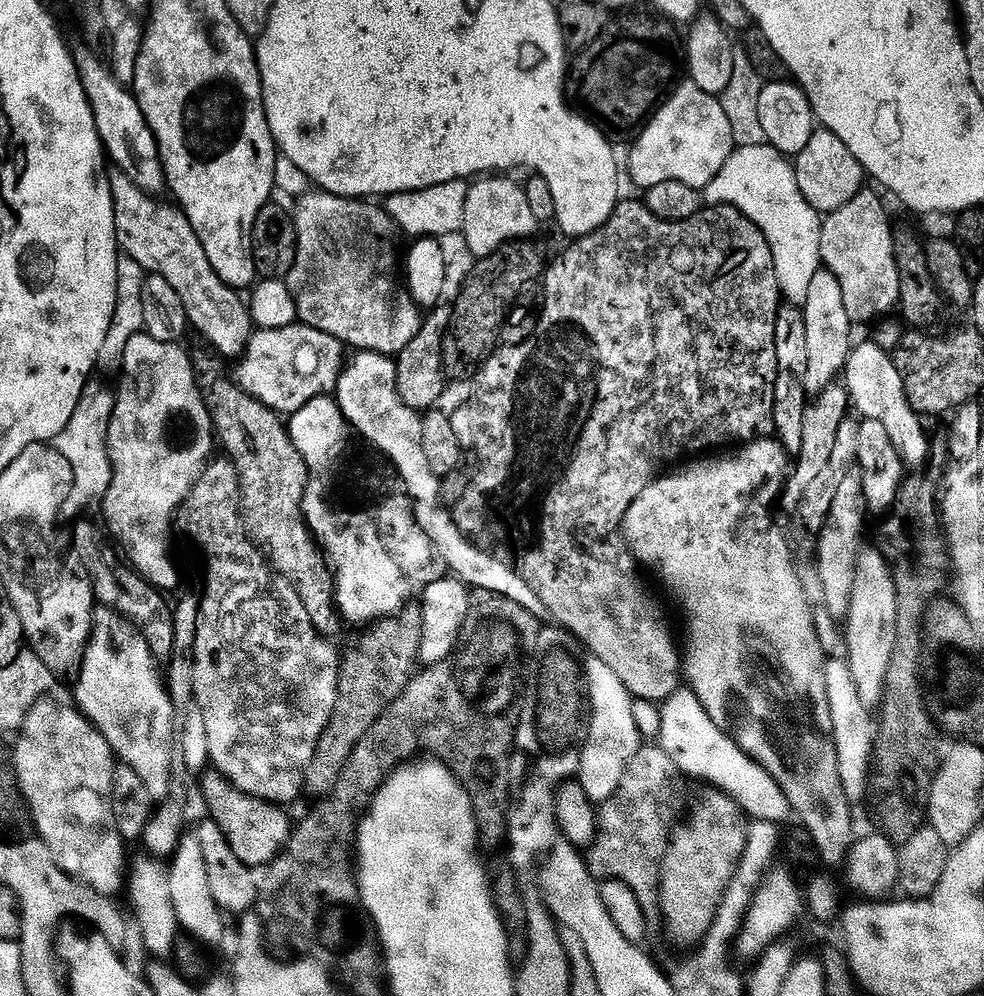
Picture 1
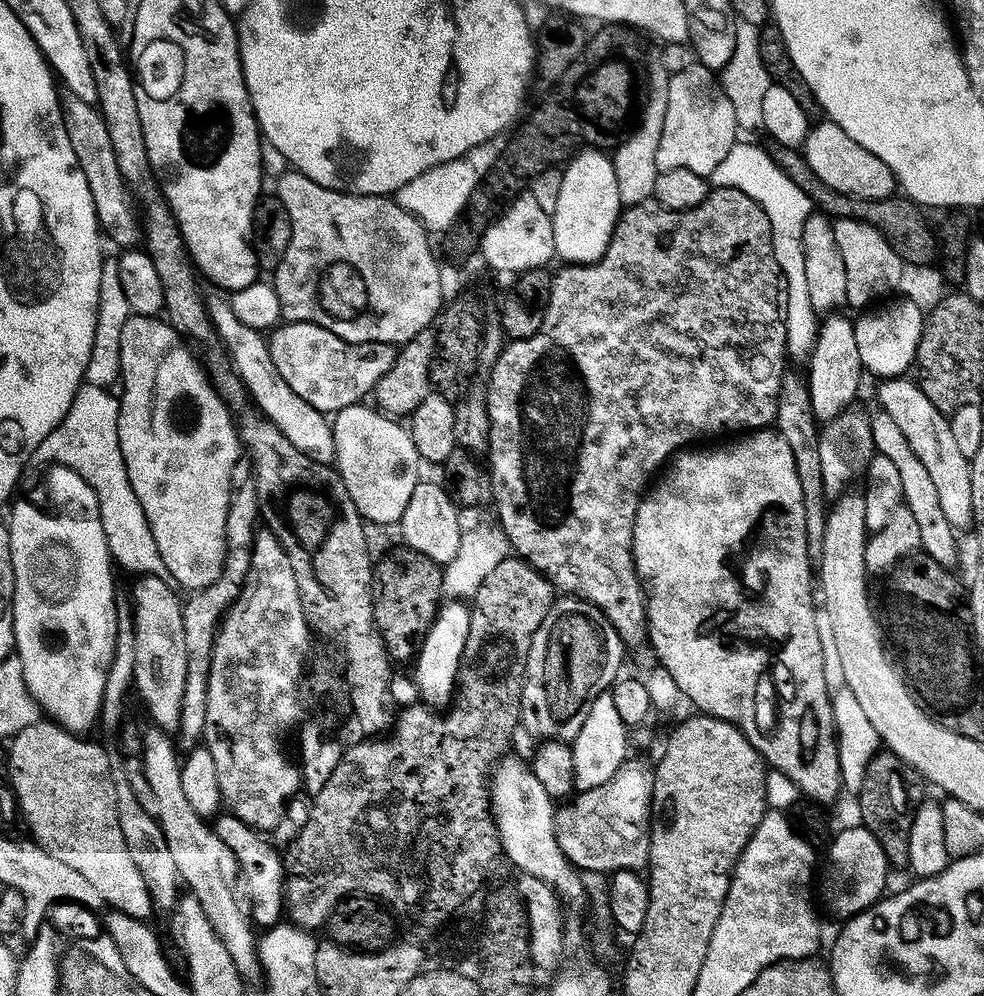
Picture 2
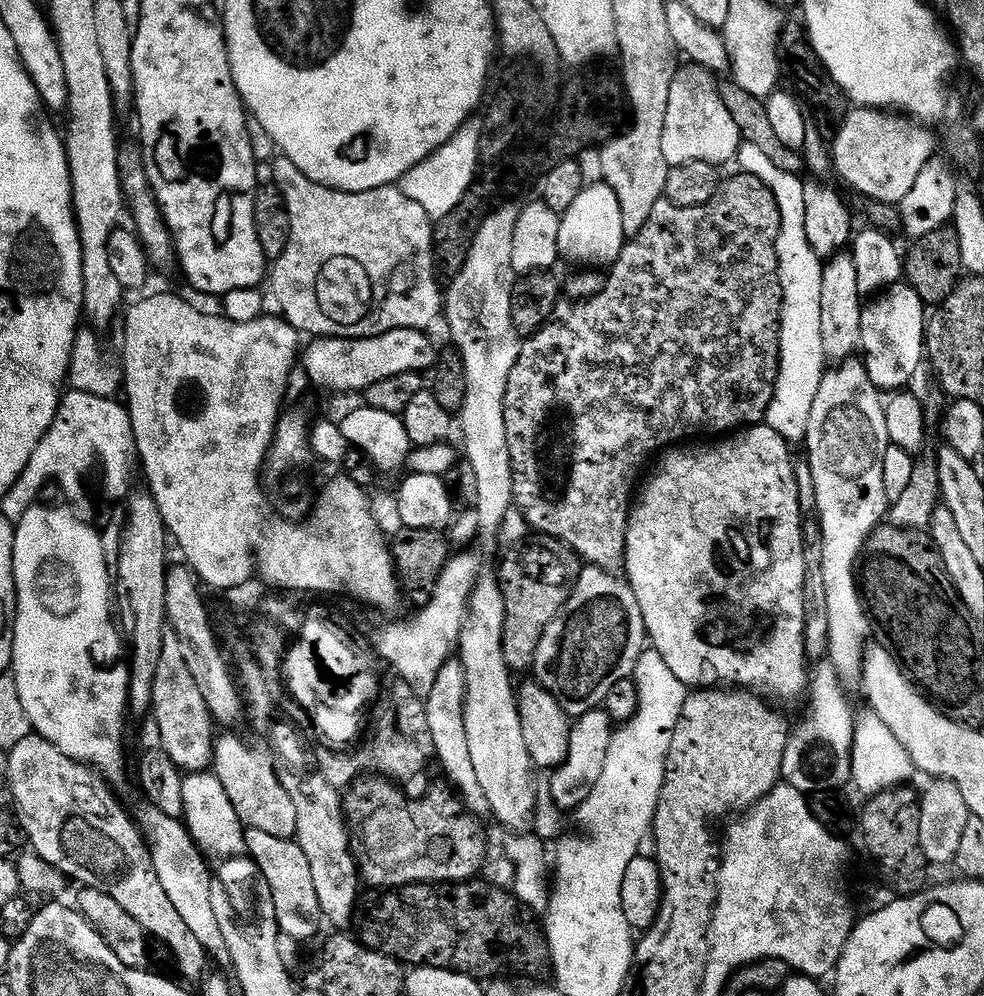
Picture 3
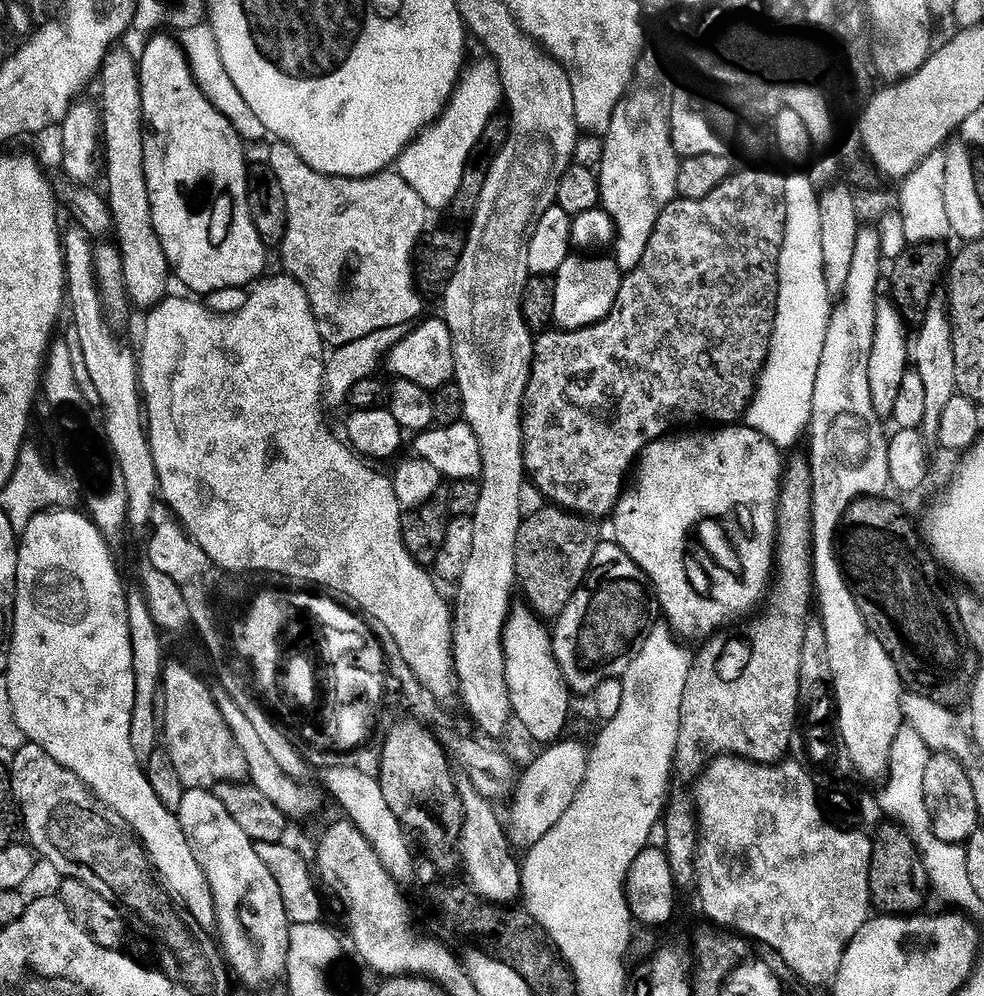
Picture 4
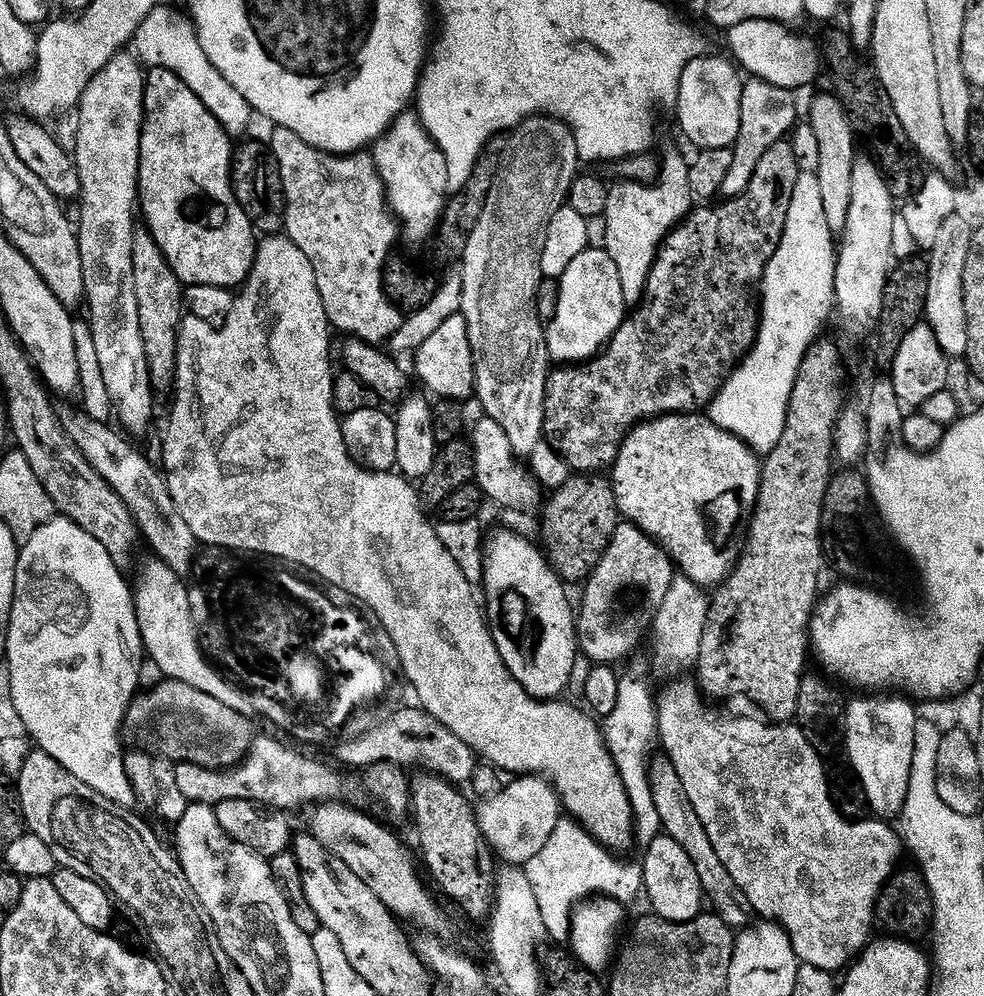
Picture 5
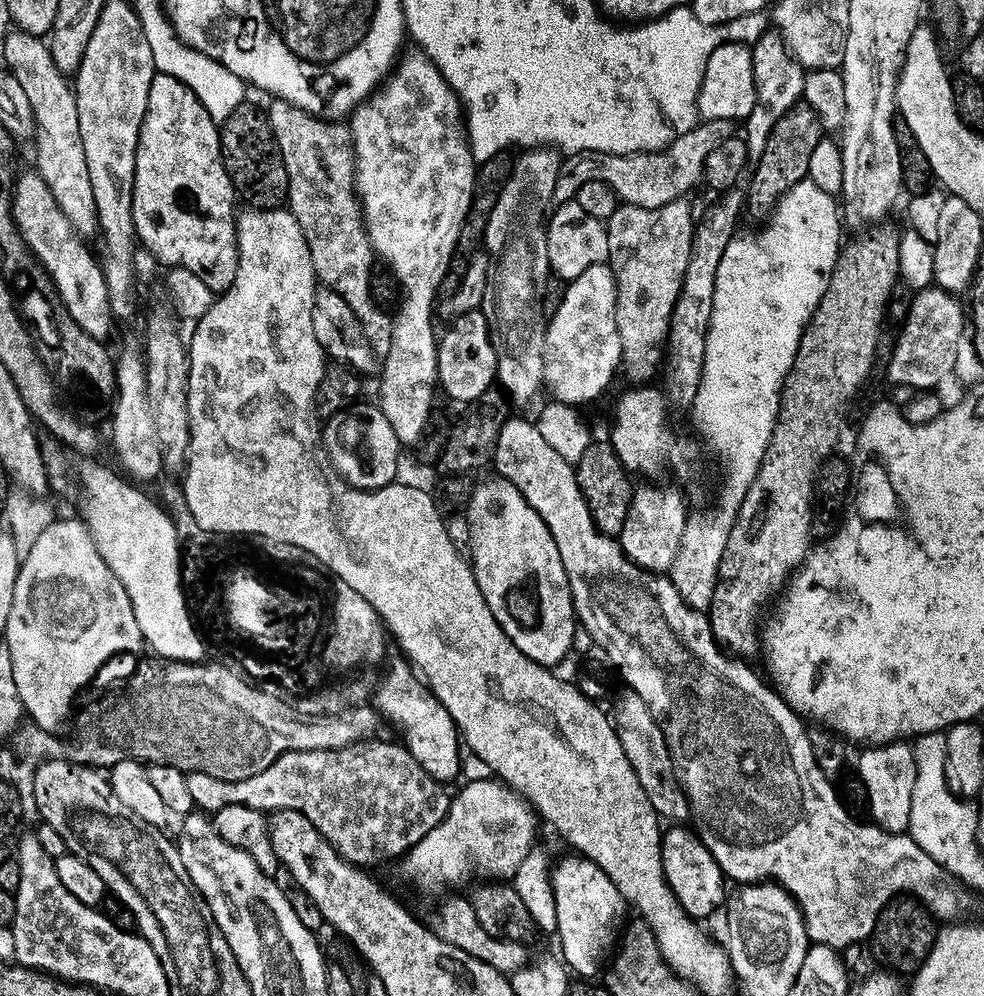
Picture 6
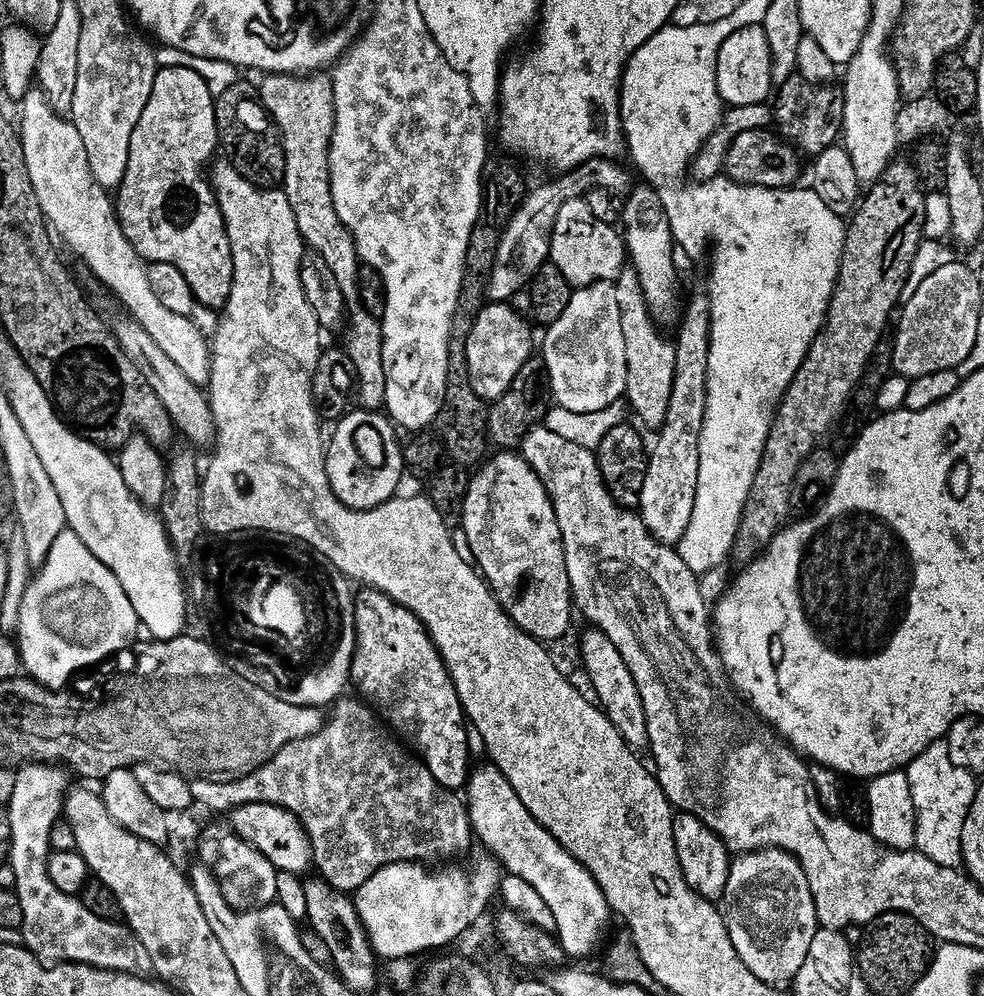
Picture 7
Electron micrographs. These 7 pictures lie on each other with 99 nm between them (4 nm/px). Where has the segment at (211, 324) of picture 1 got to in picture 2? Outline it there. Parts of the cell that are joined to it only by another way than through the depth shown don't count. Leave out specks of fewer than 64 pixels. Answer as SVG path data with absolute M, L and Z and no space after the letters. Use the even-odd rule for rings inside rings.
M65 93L61 104L64 112L64 125L70 137L70 144L78 158L79 166L86 176L94 198L101 231L119 248L135 247L142 238L142 220L133 193L129 191L124 176L118 170L117 155L103 115L95 105L90 105L77 95ZM213 289L212 294L208 294L205 299L205 304L208 308L208 316L211 318L212 325L216 330L216 335L219 336L223 342L224 347L228 351L229 359L232 362L232 366L236 373L239 374L240 380L244 384L244 389L247 395L253 398L255 404L253 404L260 412L261 415L267 417L272 424L281 430L284 437L288 438L290 444L295 446L307 457L313 458L316 462L322 462L323 464L332 464L336 458L336 450L334 448L334 438L331 428L331 423L327 418L327 415L308 404L306 400L303 400L290 388L287 382L284 382L284 378L280 376L274 361L272 360L271 352L269 349L269 341L265 338L265 335L257 328L246 326L234 313L231 299L227 296L227 293L223 289Z

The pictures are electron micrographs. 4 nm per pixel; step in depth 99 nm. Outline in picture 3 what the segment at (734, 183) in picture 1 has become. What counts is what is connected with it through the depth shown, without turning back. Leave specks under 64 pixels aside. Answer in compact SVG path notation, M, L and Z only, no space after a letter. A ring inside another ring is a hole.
M741 141L735 154L737 167L758 177L771 193L779 210L779 236L775 254L778 258L779 280L782 286L780 307L780 369L770 406L764 420L789 442L803 441L810 404L818 391L819 380L826 371L822 350L821 329L821 257L811 248L804 232L804 182L797 174L782 170L755 145Z

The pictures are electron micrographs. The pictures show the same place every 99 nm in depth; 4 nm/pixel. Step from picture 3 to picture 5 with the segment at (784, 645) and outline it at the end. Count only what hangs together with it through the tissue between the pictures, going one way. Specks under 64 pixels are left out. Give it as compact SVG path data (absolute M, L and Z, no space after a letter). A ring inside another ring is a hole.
M694 411L694 412L666 412L666 413L664 413L664 415L662 415L662 416L653 416L653 417L651 417L651 418L649 418L649 419L647 419L647 420L642 420L642 421L640 421L640 422L639 422L639 423L637 423L637 424L634 424L634 425L632 425L632 427L631 427L631 428L629 428L629 430L628 430L628 432L627 432L627 433L625 433L625 435L624 435L624 439L623 439L623 440L621 440L621 441L620 441L620 447L619 447L619 448L617 448L617 449L616 449L616 458L615 458L615 460L613 460L613 461L612 461L612 463L611 463L611 465L610 465L610 479L611 479L611 481L612 481L612 493L613 493L613 494L614 494L614 498L615 498L615 499L616 499L616 511L617 511L617 513L619 513L619 515L620 515L620 516L621 516L621 517L623 517L623 519L624 519L624 520L625 520L625 521L628 521L628 522L631 522L631 523L634 523L634 524L638 524L638 525L640 525L640 527L641 527L641 528L643 528L643 529L645 529L645 530L647 530L647 531L648 531L648 532L649 532L649 533L651 533L651 535L652 535L652 536L653 536L653 537L655 537L655 539L656 539L656 540L657 540L657 541L658 541L658 543L659 543L659 545L660 545L660 547L661 547L661 548L663 548L663 549L664 549L664 551L665 551L665 552L667 552L667 553L668 553L668 555L669 555L669 556L670 556L670 557L671 557L671 560L672 560L672 563L673 563L673 565L675 565L675 567L676 567L676 568L677 568L677 569L679 569L679 571L680 571L680 572L681 572L681 573L684 573L684 575L685 575L685 576L688 576L688 577L689 577L689 579L691 579L691 580L692 580L692 581L693 581L693 582L695 582L695 583L696 583L696 584L699 584L699 585L701 585L701 586L707 586L707 584L709 584L709 586L715 586L715 585L717 585L717 584L719 584L719 583L720 583L720 581L721 581L721 580L723 580L723 579L724 579L724 577L725 577L725 576L727 576L727 574L728 574L728 569L729 569L729 568L731 568L731 567L732 567L732 565L733 565L733 564L735 564L735 562L736 562L736 557L737 557L737 556L739 556L739 555L740 555L740 549L741 549L741 547L742 547L742 533L743 533L743 532L744 532L744 531L745 531L745 528L746 528L746 521L747 521L747 519L748 519L748 517L749 517L749 516L751 516L751 514L752 514L752 508L753 508L753 507L754 507L754 506L755 506L755 505L756 505L756 495L757 495L757 494L758 494L758 486L759 486L759 485L760 485L760 465L761 465L761 461L760 461L760 460L759 460L759 459L758 459L758 456L757 456L757 453L755 453L755 452L753 452L753 451L752 451L752 449L751 449L751 448L749 448L749 447L748 447L748 445L747 445L747 444L745 444L745 443L744 443L744 441L742 441L742 440L740 440L740 439L738 439L738 438L737 438L737 436L734 436L734 435L732 435L732 433L730 433L730 432L728 432L728 431L726 431L726 430L725 430L725 429L724 429L724 428L720 428L720 427L719 427L719 426L718 426L718 425L717 425L717 424L716 424L716 423L715 423L715 422L714 422L714 421L712 421L712 420L710 420L710 419L708 419L708 417L707 417L707 415L704 415L704 414L701 414L701 413L700 413L700 412L699 412L699 411ZM696 480L732 480L732 481L730 481L730 482L729 482L729 484L720 484L720 485L718 485L718 486L717 486L717 488L712 488L712 489L710 489L710 490L709 490L709 492L692 492L692 491L694 491L694 490L695 490L695 488L696 488ZM671 492L692 492L692 493L690 493L690 494L689 494L689 496L688 496L688 501L686 501L686 502L685 502L685 504L660 504L660 499L662 499L662 498L663 498L663 496L668 496L668 495L670 495L670 494L671 494Z

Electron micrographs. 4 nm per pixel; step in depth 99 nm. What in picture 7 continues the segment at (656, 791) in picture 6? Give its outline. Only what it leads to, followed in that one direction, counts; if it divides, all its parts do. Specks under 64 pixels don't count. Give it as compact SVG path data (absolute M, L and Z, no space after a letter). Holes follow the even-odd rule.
M594 626L589 627L580 638L580 652L582 664L596 694L595 699L610 718L623 740L634 750L645 749L648 745L648 727L646 726L645 711L642 707L641 695L638 686L630 674L625 660L618 652L617 647Z

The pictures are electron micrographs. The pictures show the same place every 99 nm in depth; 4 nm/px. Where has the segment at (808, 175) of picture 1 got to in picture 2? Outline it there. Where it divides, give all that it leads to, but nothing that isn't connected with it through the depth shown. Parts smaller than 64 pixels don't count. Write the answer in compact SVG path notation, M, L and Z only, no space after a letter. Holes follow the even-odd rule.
M824 118L816 123L809 127L802 151L810 170L814 170L814 174L818 174L818 178L822 178L826 186L830 186L835 192L863 200L887 200L897 191L896 178L886 162L882 162L882 158L872 156L834 121ZM820 122L821 124L816 124Z

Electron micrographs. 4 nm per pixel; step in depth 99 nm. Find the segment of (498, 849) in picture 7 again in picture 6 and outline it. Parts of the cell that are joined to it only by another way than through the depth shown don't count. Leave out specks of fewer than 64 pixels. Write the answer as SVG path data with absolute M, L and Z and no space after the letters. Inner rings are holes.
M568 854L557 865L553 865L550 872L552 882L552 893L555 896L555 933L558 934L560 942L560 954L563 963L580 978L594 978L601 971L600 964L612 933L615 932L615 922L621 920L624 910L628 908L627 903L621 896L621 892L610 878L606 877L599 866L578 854Z

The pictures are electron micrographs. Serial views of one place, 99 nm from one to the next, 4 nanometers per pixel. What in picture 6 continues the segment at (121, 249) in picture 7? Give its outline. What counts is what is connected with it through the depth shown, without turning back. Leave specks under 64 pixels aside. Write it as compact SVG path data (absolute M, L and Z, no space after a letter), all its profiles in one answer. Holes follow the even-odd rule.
M12 30L5 38L6 68L22 86L33 120L36 123L35 171L48 183L54 202L70 218L72 229L85 238L97 235L94 192L90 190L90 178L86 174L86 154L82 154L82 130L78 130L78 110L73 85L66 81L65 73L54 66L51 47L41 37Z

